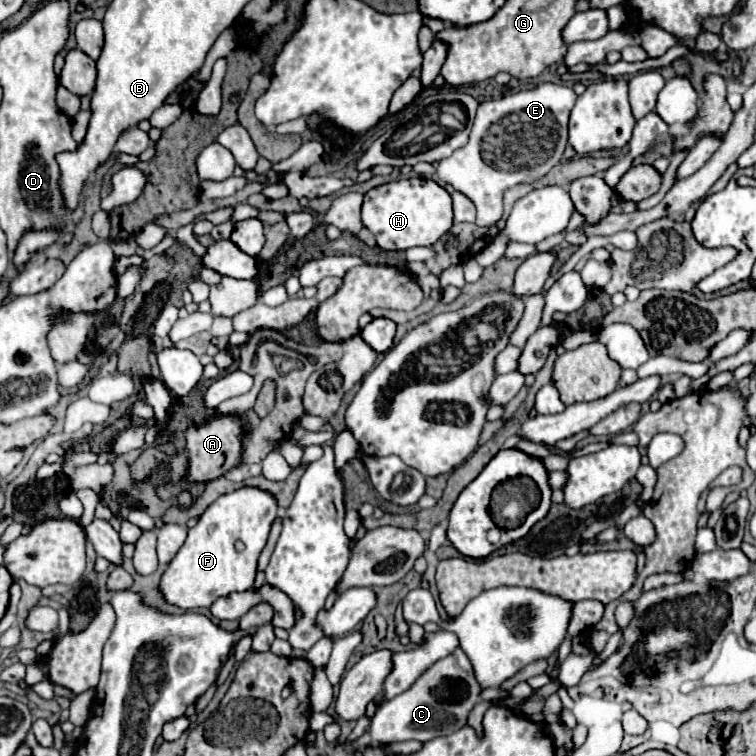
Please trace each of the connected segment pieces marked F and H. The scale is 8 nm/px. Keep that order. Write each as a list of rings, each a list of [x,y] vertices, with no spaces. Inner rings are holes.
[[[243,487],[219,497],[207,507],[199,523],[189,529],[183,547],[163,573],[161,591],[167,601],[179,605],[181,609],[199,609],[211,607],[215,599],[233,591],[251,589],[257,575],[257,559],[267,543],[267,535],[275,517],[277,501],[273,495],[261,489]],[[235,539],[245,543],[245,551],[235,551]]]
[[[411,177],[379,185],[365,193],[363,225],[375,235],[377,245],[387,251],[401,251],[409,247],[431,247],[443,233],[451,229],[453,209],[451,195],[431,179]]]

